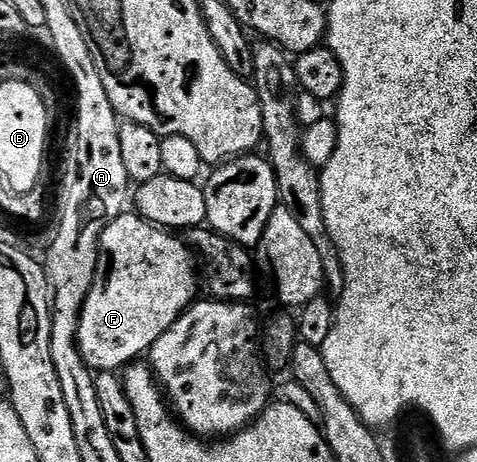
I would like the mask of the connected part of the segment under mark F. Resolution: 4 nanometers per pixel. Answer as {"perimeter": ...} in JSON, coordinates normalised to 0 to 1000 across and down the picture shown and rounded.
{"perimeter":[[[281,463],[245,468],[218,498],[214,565],[164,708],[164,755],[191,801],[237,805],[283,786],[409,656],[409,565],[400,539],[365,511]]]}

